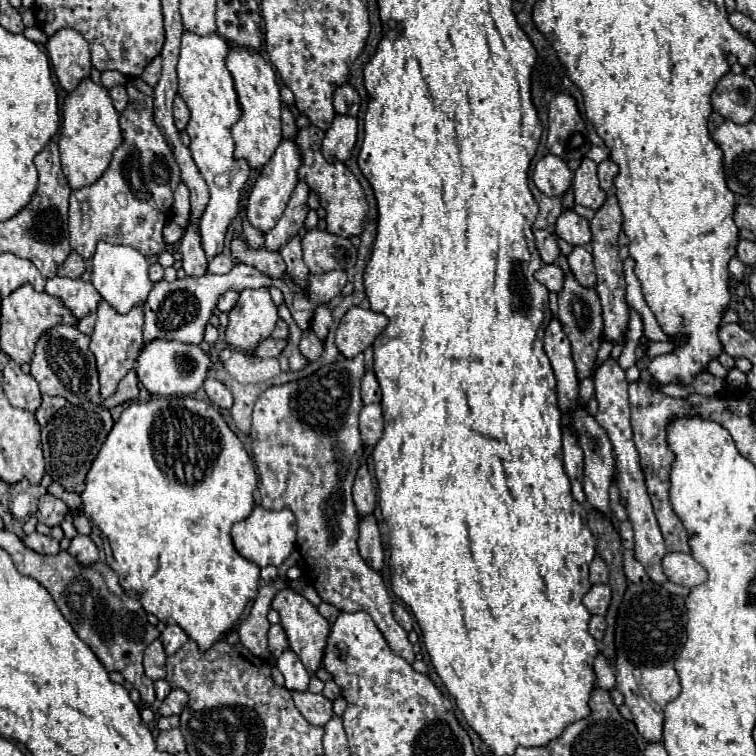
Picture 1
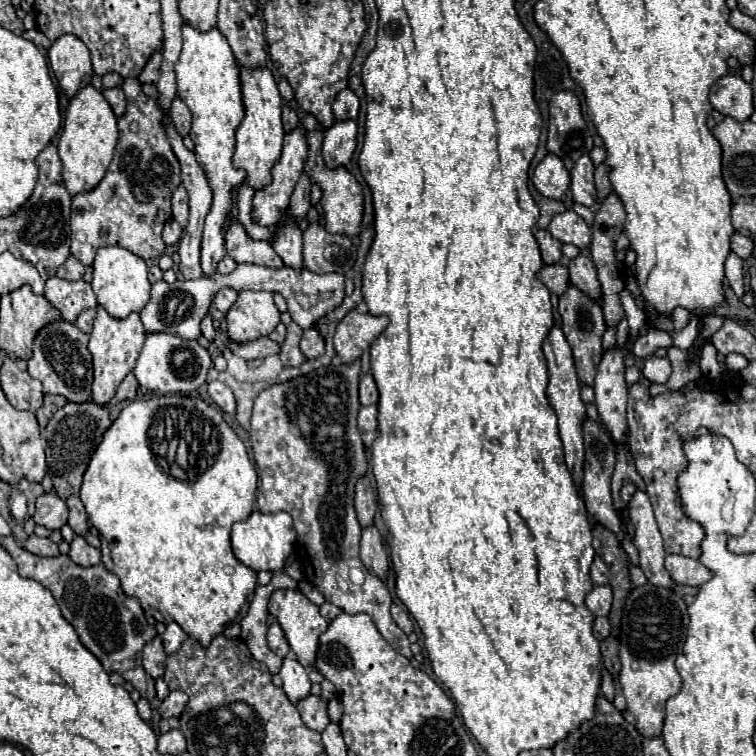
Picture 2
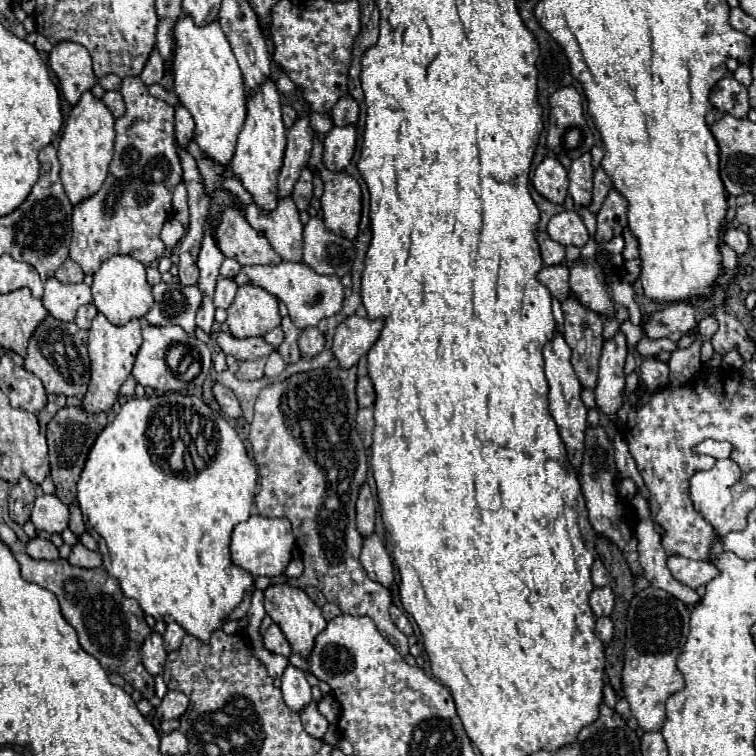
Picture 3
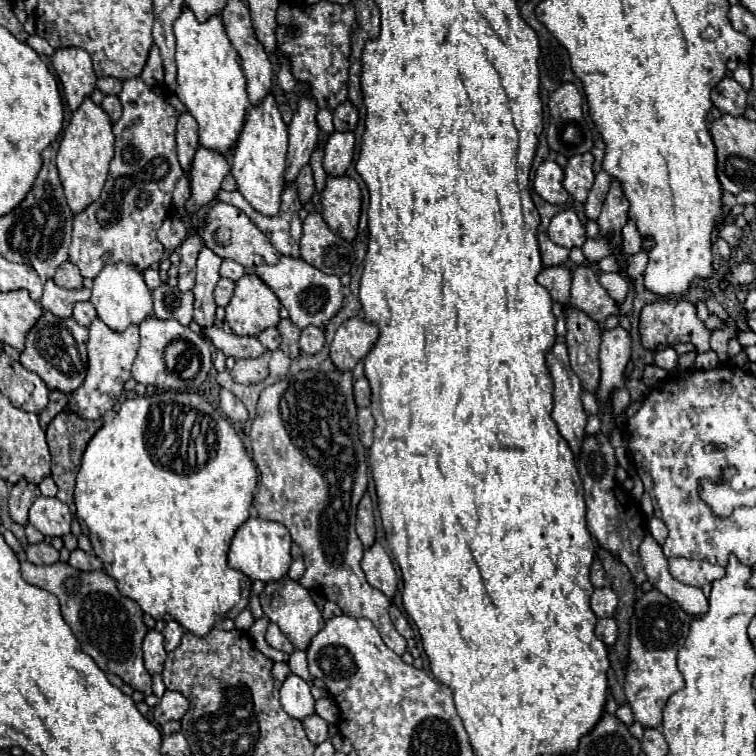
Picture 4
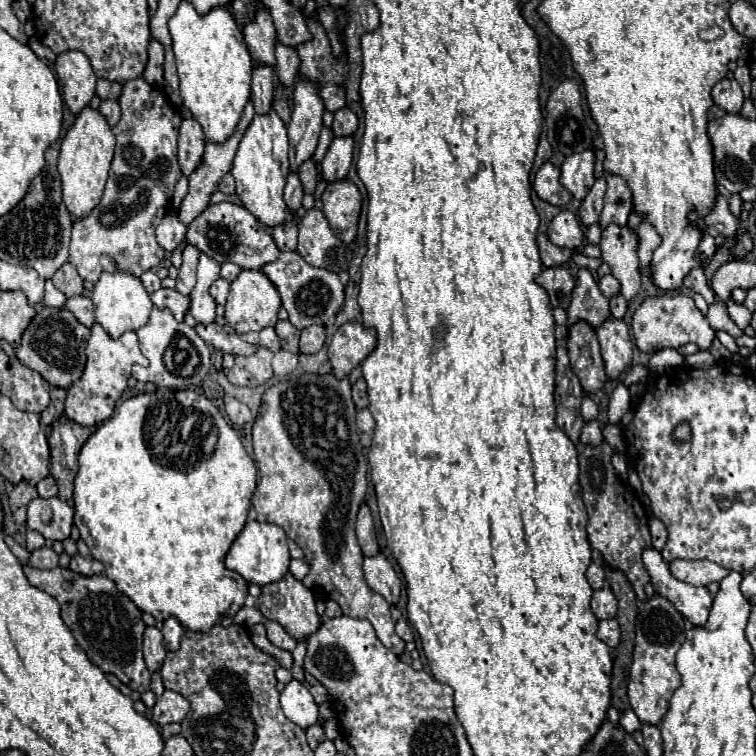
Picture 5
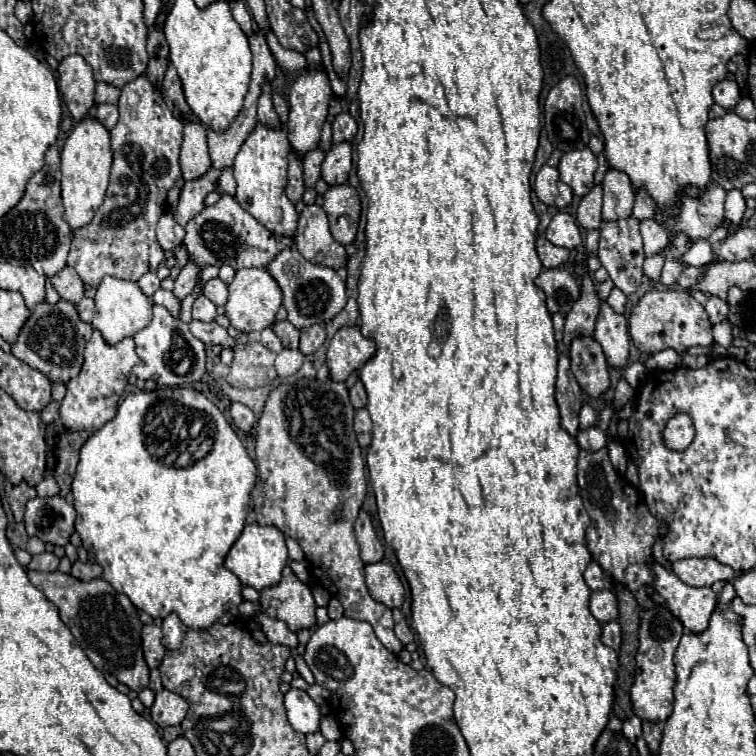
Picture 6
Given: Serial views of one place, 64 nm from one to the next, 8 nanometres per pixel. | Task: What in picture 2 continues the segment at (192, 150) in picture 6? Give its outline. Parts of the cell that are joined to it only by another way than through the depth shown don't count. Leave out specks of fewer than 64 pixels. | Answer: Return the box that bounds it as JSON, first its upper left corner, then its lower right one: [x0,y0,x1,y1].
[170,98,192,138]

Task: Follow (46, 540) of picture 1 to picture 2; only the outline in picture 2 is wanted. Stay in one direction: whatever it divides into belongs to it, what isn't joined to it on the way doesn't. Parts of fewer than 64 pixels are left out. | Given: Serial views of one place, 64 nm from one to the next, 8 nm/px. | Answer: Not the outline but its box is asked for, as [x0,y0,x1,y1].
[24,534,58,558]

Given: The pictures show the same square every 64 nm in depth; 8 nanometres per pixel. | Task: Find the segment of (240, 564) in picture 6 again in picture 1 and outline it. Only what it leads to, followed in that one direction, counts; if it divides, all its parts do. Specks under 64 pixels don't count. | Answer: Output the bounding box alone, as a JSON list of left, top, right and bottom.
[232,506,296,568]

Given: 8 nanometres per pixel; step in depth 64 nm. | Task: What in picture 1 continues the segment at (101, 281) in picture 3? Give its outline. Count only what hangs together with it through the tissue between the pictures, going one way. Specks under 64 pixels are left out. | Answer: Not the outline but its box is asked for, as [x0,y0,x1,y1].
[90,242,152,314]

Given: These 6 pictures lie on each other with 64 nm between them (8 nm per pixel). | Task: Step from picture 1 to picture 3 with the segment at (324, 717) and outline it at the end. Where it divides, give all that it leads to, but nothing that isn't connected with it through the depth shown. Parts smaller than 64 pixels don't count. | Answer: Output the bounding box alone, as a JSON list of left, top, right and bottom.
[300,702,328,740]

